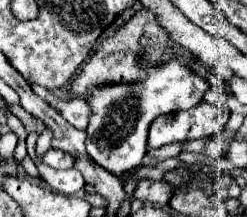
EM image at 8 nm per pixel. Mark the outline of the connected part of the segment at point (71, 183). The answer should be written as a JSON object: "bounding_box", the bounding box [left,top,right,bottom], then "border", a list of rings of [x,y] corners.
{"bounding_box":[36,161,86,195],"border":[[[36,161],[36,165],[38,165],[38,169],[40,169],[40,177],[54,189],[54,191],[58,191],[58,193],[62,193],[62,195],[74,195],[76,191],[80,191],[84,185],[86,185],[86,181],[84,181],[84,177],[80,175],[80,171],[76,171],[76,169],[54,169],[54,167],[48,167],[48,165],[42,165],[42,163],[38,163]]]}

